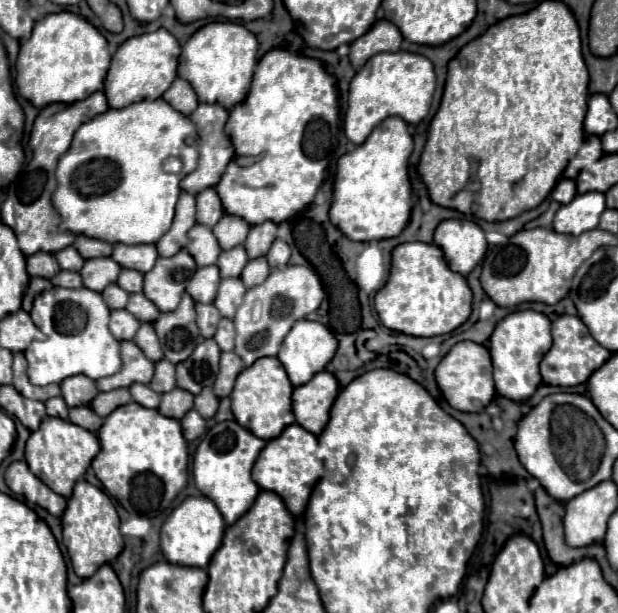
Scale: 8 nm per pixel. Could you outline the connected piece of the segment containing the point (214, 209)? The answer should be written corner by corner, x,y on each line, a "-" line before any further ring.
213,187
197,193
197,223
207,223
207,227
213,227
223,213
221,199

